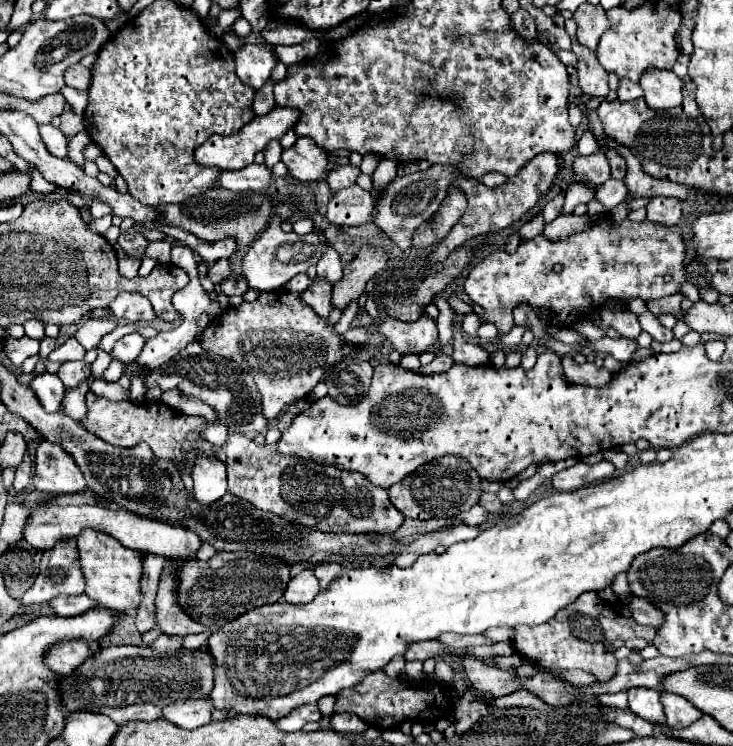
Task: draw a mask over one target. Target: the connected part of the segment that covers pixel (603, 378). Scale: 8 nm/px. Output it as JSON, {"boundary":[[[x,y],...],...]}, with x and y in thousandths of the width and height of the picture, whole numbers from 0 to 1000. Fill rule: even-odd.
{"boundary":[[[778,477],[767,480],[767,491],[769,491],[769,501],[780,515],[797,515],[797,517],[810,517],[810,520],[824,520],[827,515],[835,512],[838,501],[824,496],[824,493],[813,493],[805,485],[797,488],[786,488]]]}

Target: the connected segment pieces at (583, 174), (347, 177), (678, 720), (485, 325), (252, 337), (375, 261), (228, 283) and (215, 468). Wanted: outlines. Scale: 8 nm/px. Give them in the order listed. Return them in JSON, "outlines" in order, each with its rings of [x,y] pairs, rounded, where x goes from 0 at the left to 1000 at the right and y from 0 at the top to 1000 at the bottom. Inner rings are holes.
{"outlines":[[[[813,204],[805,209],[787,209],[780,220],[782,240],[799,241],[810,249],[821,249],[832,239],[832,223],[824,204]]],[[[472,220],[472,223],[458,223],[450,228],[447,233],[447,249],[458,257],[458,255],[467,255],[467,252],[475,252],[475,249],[483,249],[486,247],[486,236],[491,233],[491,225],[480,223],[480,220]]],[[[903,930],[903,946],[911,962],[911,973],[917,973],[917,979],[928,979],[936,976],[939,971],[955,965],[958,954],[952,949],[947,949],[936,936],[925,933],[925,930]]],[[[659,432],[651,446],[658,458],[677,453],[678,448],[678,440],[668,432]]],[[[396,391],[357,394],[349,405],[330,405],[327,410],[306,416],[276,445],[273,461],[278,469],[327,485],[341,496],[355,525],[357,555],[366,563],[377,560],[398,539],[417,534],[431,512],[437,512],[445,491],[486,466],[469,466],[464,450],[445,437],[445,426],[437,426],[407,402],[407,394]]],[[[494,332],[488,343],[472,354],[467,375],[453,383],[453,413],[469,418],[480,402],[491,399],[499,378],[527,357],[527,349],[527,338]]],[[[306,375],[306,378],[300,378],[297,389],[306,391],[308,397],[319,397],[319,394],[330,397],[338,389],[338,381],[322,381],[322,375]]],[[[270,611],[262,627],[262,643],[265,643],[265,665],[276,676],[295,673],[311,660],[308,657],[308,625],[297,614]]]]}

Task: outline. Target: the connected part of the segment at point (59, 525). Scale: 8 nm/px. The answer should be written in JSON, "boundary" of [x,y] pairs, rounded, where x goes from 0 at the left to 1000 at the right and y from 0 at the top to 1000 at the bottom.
{"boundary":[[[65,678],[65,681],[52,681],[38,697],[38,705],[33,710],[33,721],[41,732],[46,732],[52,737],[65,737],[65,735],[74,735],[74,729],[87,727],[95,718],[104,718],[112,708],[128,708],[128,710],[136,710],[136,713],[147,713],[172,735],[186,735],[191,740],[218,743],[224,748],[262,745],[273,735],[270,718],[256,708],[232,705],[232,702],[224,702],[224,700],[216,700],[216,697],[186,692],[186,689],[172,686],[172,684],[150,684],[150,681],[139,681],[139,678],[90,678],[90,681]]]}

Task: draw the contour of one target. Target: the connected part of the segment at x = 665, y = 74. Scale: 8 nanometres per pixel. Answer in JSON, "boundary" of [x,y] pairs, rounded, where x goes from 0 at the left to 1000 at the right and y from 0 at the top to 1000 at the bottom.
{"boundary":[[[884,94],[873,105],[879,134],[889,147],[909,147],[928,142],[933,110],[917,94]]]}

